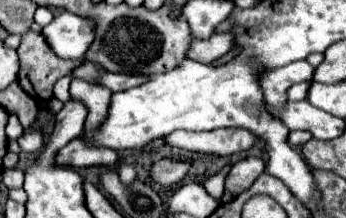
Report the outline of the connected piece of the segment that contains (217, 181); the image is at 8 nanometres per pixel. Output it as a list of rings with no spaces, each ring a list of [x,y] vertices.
[[[226,164],[220,172],[216,172],[212,178],[208,178],[208,180],[204,182],[204,188],[210,190],[210,194],[212,194],[214,198],[218,198],[218,200],[220,200],[220,196],[222,196],[222,192],[224,192],[224,180],[226,180],[226,174],[230,172],[230,166],[232,166],[232,164]]]

